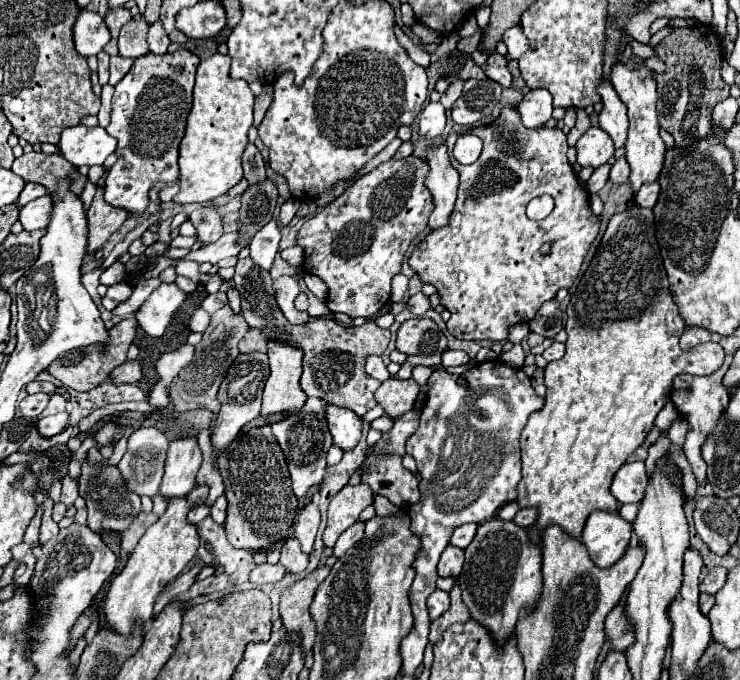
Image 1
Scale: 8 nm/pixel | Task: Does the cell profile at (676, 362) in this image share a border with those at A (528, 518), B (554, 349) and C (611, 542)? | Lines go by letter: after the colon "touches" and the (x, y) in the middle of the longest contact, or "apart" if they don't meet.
A: touches (537, 513)
B: touches (560, 357)
C: touches (591, 512)

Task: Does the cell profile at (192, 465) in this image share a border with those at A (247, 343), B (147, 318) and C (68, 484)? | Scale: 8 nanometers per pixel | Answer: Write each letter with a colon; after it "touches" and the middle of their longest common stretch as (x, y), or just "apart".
A: apart
B: apart
C: apart

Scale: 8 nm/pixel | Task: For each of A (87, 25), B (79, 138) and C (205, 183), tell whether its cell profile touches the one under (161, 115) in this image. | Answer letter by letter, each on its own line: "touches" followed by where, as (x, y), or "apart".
A: apart
B: touches (113, 137)
C: touches (185, 123)

